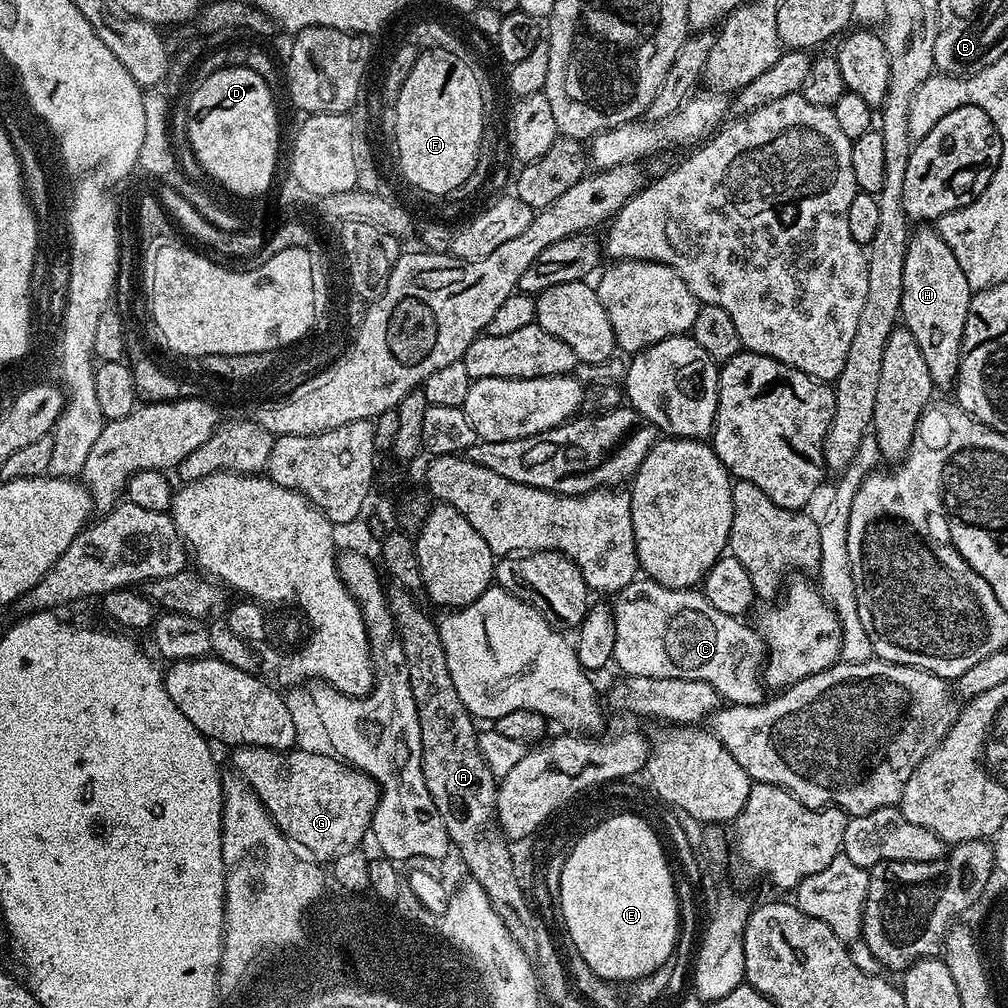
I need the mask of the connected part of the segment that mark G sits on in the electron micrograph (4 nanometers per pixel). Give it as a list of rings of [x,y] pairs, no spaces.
[[[253,744],[237,747],[232,756],[232,764],[236,767],[235,775],[246,781],[254,790],[254,794],[258,794],[270,818],[283,830],[293,845],[299,846],[317,862],[331,862],[363,845],[364,836],[366,840],[372,826],[376,804],[380,801],[380,786],[365,772],[335,755],[323,756],[320,752],[296,751],[285,754],[275,748],[258,748]]]

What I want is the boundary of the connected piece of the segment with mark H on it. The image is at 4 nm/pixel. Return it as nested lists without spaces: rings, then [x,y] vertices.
[[[931,227],[921,228],[924,228],[921,232],[913,231],[908,238],[900,314],[903,327],[914,334],[914,342],[918,342],[918,350],[922,350],[933,385],[937,389],[951,389],[956,383],[964,327],[974,290],[970,282],[966,282],[966,274],[962,274],[954,250],[950,250]]]

